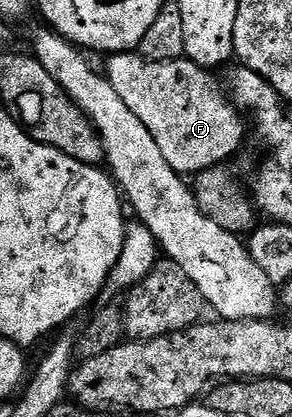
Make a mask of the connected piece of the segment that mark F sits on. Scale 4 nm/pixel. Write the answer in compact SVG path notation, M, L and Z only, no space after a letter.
M136 52L113 53L107 57L107 60L108 62L106 68L104 67L104 72L110 85L116 90L116 94L119 94L120 98L127 103L128 110L130 110L140 122L144 123L148 132L152 134L152 138L155 139L161 154L167 159L168 166L176 170L179 175L189 176L188 174L192 174L192 176L196 176L214 167L219 167L226 162L224 160L232 157L239 150L244 140L243 115L235 108L233 101L225 94L223 87L220 85L219 79L217 82L213 77L215 75L209 69L201 68L198 64L192 63L185 58L180 60L154 61L148 60Z

